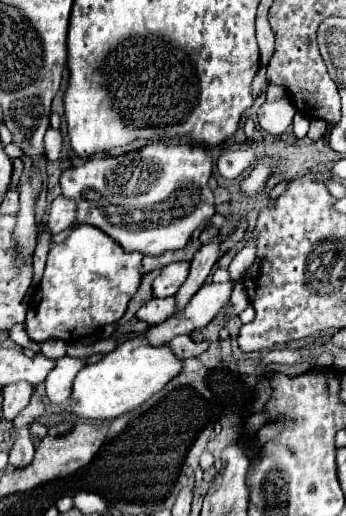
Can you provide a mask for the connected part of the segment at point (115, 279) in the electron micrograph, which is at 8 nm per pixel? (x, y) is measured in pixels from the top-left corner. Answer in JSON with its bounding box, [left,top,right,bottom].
[24,224,142,344]

